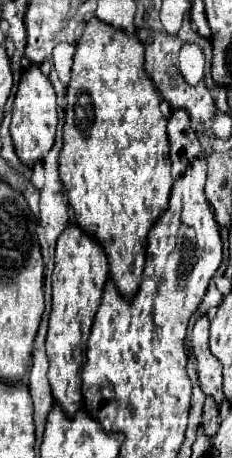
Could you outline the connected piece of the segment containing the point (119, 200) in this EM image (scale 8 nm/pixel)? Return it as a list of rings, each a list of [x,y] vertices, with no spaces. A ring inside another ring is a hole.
[[[96,17],[86,21],[82,37],[76,43],[70,83],[66,87],[64,145],[58,157],[58,169],[76,223],[102,243],[110,263],[110,277],[124,297],[132,297],[134,289],[140,285],[146,237],[154,221],[166,209],[172,189],[170,145],[166,135],[168,119],[162,117],[160,101],[162,97],[144,67],[144,43],[136,35],[116,29]]]

